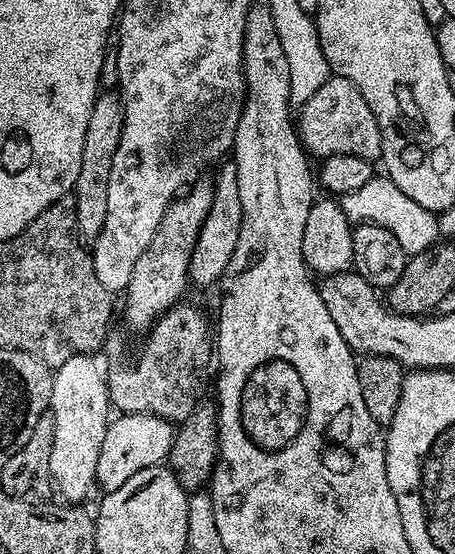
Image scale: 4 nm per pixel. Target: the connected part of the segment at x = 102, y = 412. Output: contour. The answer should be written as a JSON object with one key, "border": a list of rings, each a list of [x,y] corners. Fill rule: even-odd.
{"border":[[[78,354],[73,360],[65,360],[55,371],[51,380],[51,404],[53,416],[53,452],[49,452],[51,480],[60,499],[79,504],[91,490],[95,477],[100,473],[97,456],[101,456],[101,444],[109,425],[107,410],[107,376],[104,367],[99,367],[98,357]]]}

